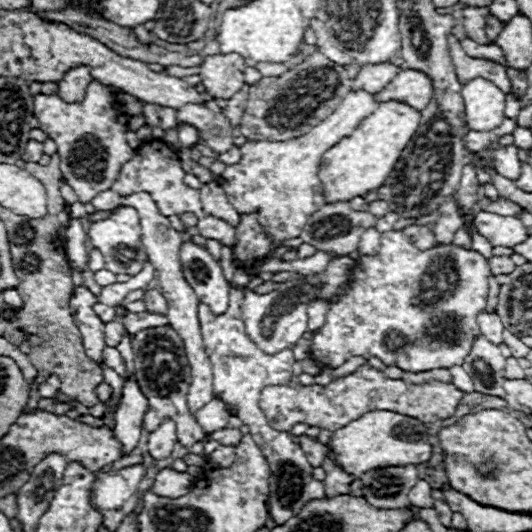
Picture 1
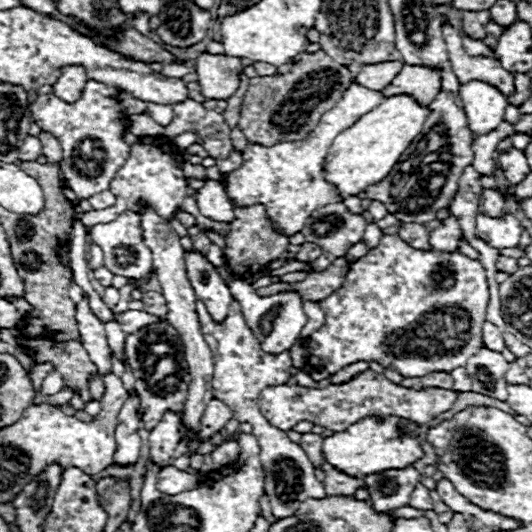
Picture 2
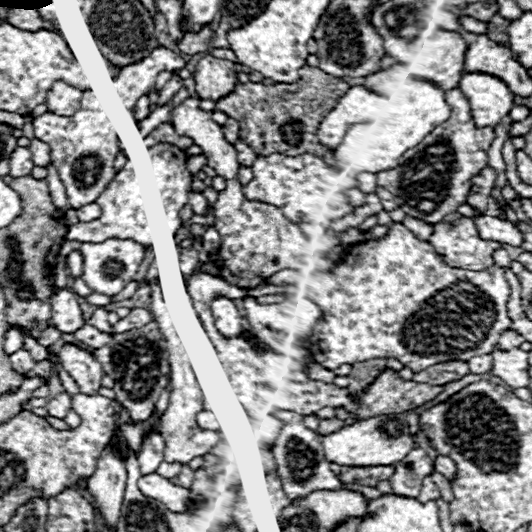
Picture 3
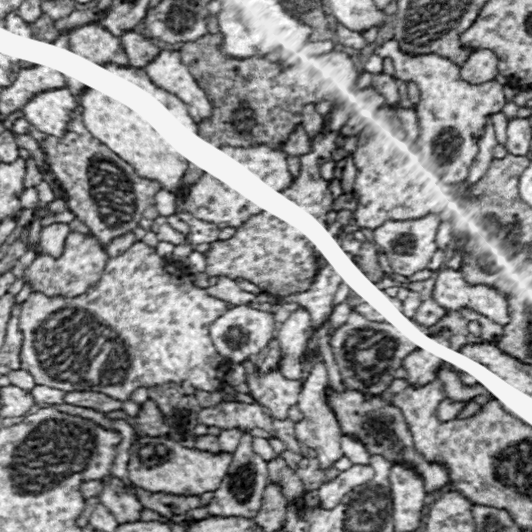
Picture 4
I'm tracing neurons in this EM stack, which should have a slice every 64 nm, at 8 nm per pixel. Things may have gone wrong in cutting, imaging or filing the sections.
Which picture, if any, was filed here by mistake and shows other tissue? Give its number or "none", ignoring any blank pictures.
none

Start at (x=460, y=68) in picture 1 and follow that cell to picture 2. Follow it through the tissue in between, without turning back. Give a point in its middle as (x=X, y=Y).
(x=468, y=68)

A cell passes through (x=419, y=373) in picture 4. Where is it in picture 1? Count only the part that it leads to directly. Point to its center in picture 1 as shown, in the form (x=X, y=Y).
(x=82, y=306)

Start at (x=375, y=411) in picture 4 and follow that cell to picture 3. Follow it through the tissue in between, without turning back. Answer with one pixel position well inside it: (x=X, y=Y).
(x=134, y=434)

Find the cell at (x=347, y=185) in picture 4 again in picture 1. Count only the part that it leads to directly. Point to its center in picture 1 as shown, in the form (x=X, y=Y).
(x=215, y=203)

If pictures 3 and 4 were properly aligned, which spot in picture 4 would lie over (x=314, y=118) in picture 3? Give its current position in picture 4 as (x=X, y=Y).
(x=216, y=93)

